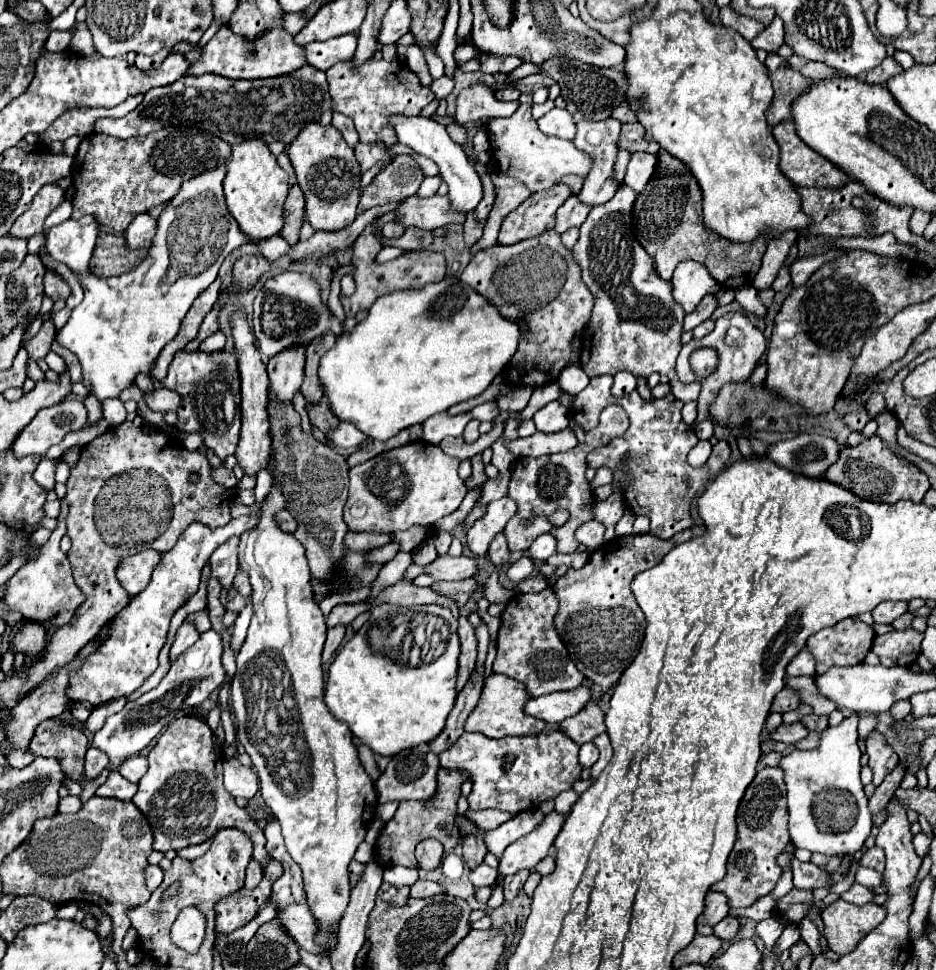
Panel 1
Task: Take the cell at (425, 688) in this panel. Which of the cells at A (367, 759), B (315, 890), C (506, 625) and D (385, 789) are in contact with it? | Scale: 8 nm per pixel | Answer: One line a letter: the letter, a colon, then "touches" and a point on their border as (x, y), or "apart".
A: touches (367, 745)
B: touches (333, 714)
C: apart
D: touches (410, 748)

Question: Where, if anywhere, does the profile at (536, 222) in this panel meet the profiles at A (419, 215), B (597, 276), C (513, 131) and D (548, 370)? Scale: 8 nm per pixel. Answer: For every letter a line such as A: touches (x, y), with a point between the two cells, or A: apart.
A: apart
B: apart
C: touches (544, 189)
D: touches (525, 238)

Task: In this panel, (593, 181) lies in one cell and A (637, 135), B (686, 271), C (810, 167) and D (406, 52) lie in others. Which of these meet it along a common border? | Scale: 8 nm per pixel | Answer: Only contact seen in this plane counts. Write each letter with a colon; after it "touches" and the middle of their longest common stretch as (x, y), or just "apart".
A: touches (619, 136)
B: apart
C: apart
D: apart

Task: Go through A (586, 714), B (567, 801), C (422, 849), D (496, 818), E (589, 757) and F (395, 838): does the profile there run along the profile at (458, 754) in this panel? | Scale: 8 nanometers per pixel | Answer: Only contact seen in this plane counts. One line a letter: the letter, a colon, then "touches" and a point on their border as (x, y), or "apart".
A: touches (569, 737)
B: touches (561, 792)
C: apart
D: touches (493, 809)
E: touches (578, 757)
F: touches (455, 768)

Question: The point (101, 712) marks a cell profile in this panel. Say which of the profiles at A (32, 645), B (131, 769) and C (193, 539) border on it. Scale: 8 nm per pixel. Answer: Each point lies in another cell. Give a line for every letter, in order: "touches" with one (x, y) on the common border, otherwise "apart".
A: apart
B: apart
C: touches (111, 700)

